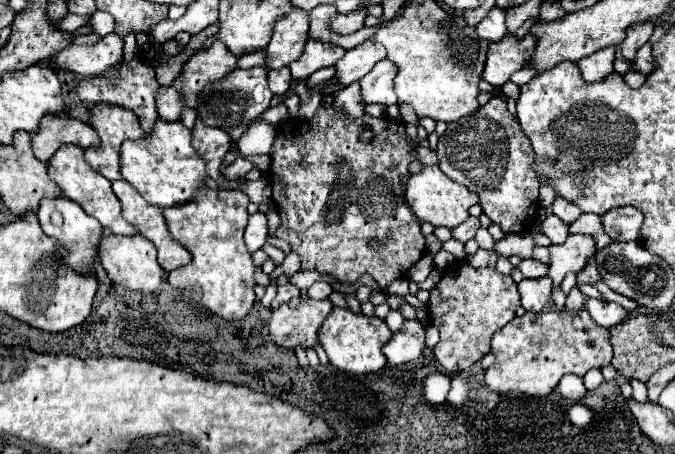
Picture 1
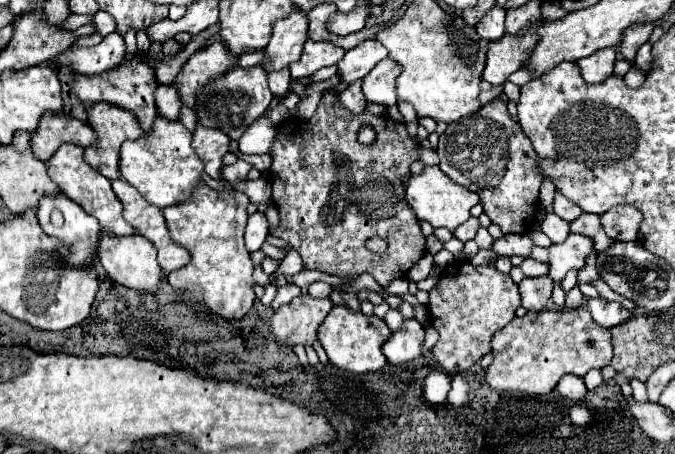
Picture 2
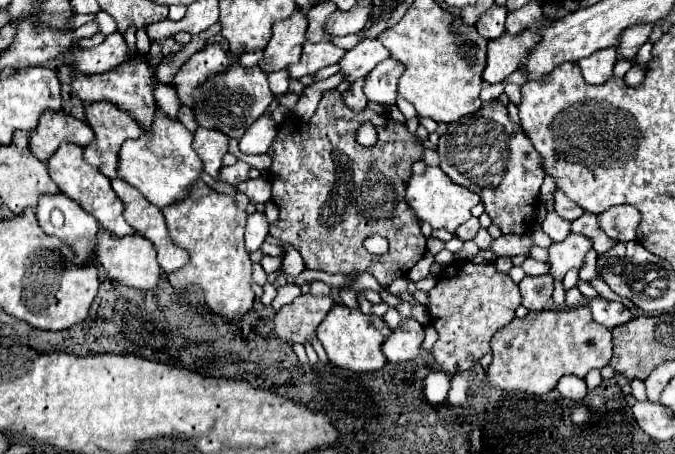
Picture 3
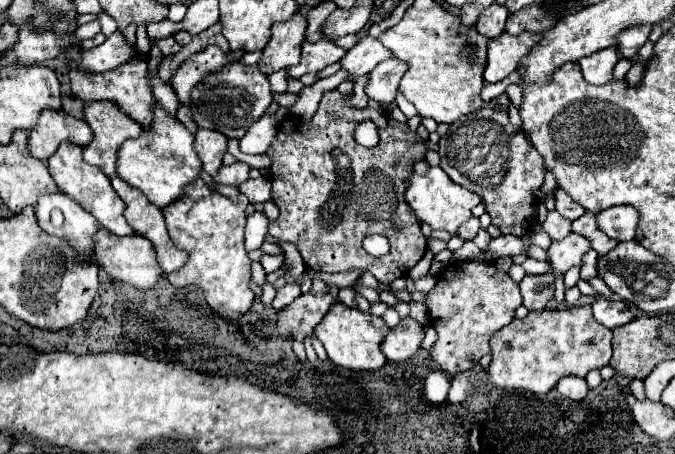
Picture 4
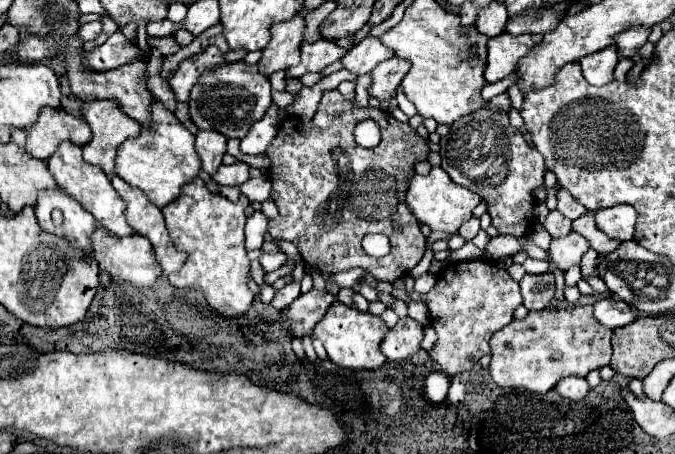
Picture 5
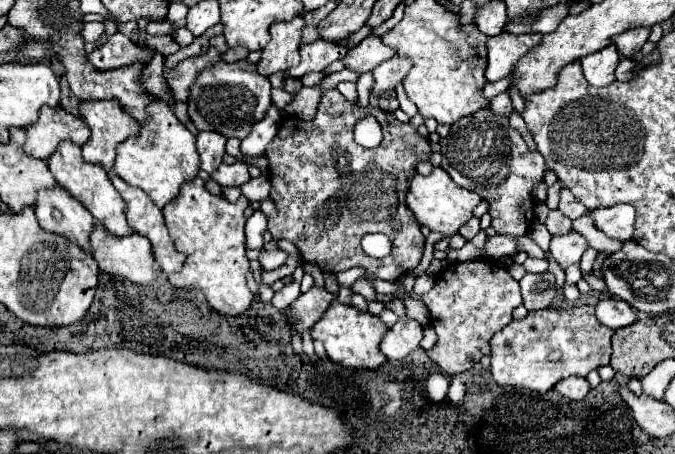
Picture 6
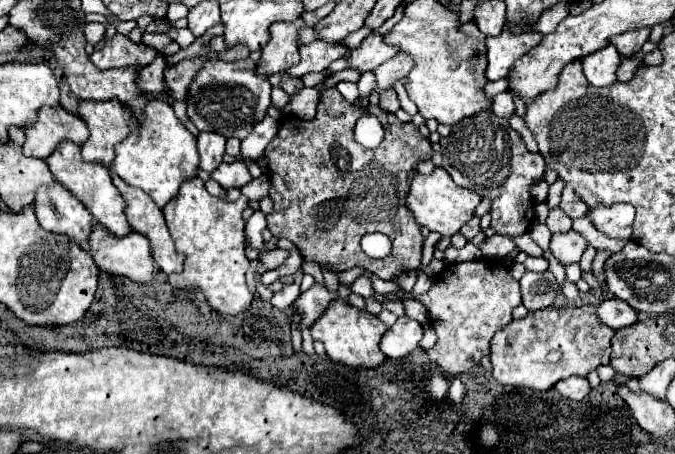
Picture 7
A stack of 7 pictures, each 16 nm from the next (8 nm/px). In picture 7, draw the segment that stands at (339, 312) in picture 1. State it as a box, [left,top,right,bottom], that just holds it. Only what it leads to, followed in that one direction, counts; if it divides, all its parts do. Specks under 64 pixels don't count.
[310,300,386,368]

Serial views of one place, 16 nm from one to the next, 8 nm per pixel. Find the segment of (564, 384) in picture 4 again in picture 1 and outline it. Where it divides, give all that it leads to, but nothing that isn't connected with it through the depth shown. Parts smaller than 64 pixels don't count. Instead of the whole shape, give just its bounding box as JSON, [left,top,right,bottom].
[558,374,586,402]

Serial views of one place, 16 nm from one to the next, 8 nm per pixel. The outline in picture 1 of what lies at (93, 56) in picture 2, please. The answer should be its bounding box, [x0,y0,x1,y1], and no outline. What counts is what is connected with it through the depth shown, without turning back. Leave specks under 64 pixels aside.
[52,34,124,76]

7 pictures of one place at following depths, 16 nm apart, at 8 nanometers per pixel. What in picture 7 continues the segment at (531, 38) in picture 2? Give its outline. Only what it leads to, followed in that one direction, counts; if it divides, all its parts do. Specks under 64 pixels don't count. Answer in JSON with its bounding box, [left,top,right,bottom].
[486,28,542,80]

